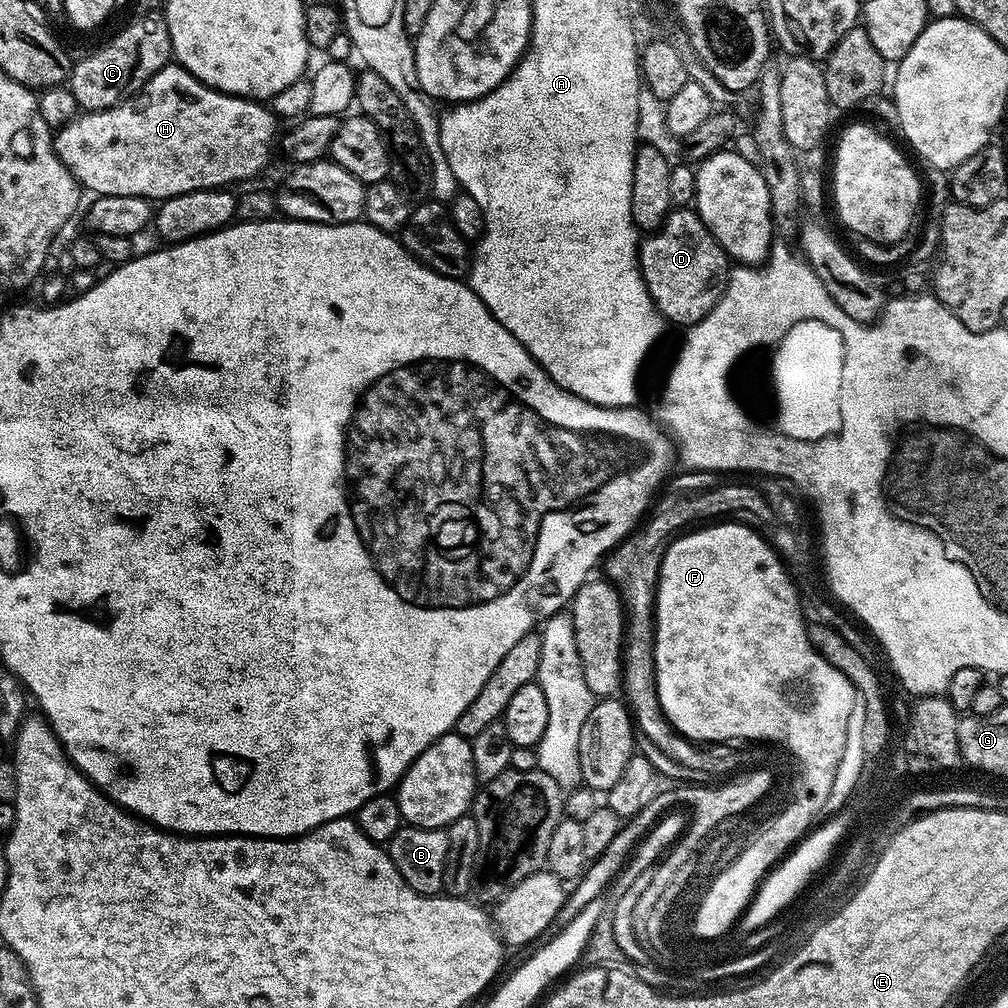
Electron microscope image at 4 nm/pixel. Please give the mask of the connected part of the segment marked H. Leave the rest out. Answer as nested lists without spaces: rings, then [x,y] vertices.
[[[169,62],[169,64],[163,68],[162,70],[158,70],[158,74],[154,74],[148,80],[148,83],[144,85],[143,88],[140,89],[139,92],[136,93],[135,96],[123,100],[120,104],[115,104],[112,108],[107,108],[106,110],[102,110],[101,112],[89,112],[87,110],[81,111],[79,115],[77,115],[75,120],[70,121],[69,124],[64,124],[59,130],[55,133],[54,143],[56,146],[56,153],[58,154],[58,158],[62,163],[66,166],[66,170],[70,170],[70,174],[73,178],[75,178],[76,183],[80,185],[81,189],[87,190],[88,188],[92,191],[92,194],[96,196],[142,196],[145,200],[149,202],[163,202],[169,200],[172,196],[177,196],[178,194],[186,194],[187,192],[197,192],[199,188],[215,188],[217,190],[223,189],[225,186],[232,186],[228,184],[236,184],[239,180],[252,180],[256,175],[259,174],[260,171],[263,170],[264,167],[267,166],[268,163],[272,160],[272,147],[277,147],[278,144],[278,136],[276,140],[276,124],[278,125],[278,118],[274,113],[272,113],[271,107],[267,103],[261,102],[259,100],[248,100],[245,96],[231,96],[230,94],[226,94],[225,92],[219,92],[218,90],[214,90],[213,88],[208,88],[204,85],[202,81],[198,78],[194,78],[191,74],[182,65]]]

